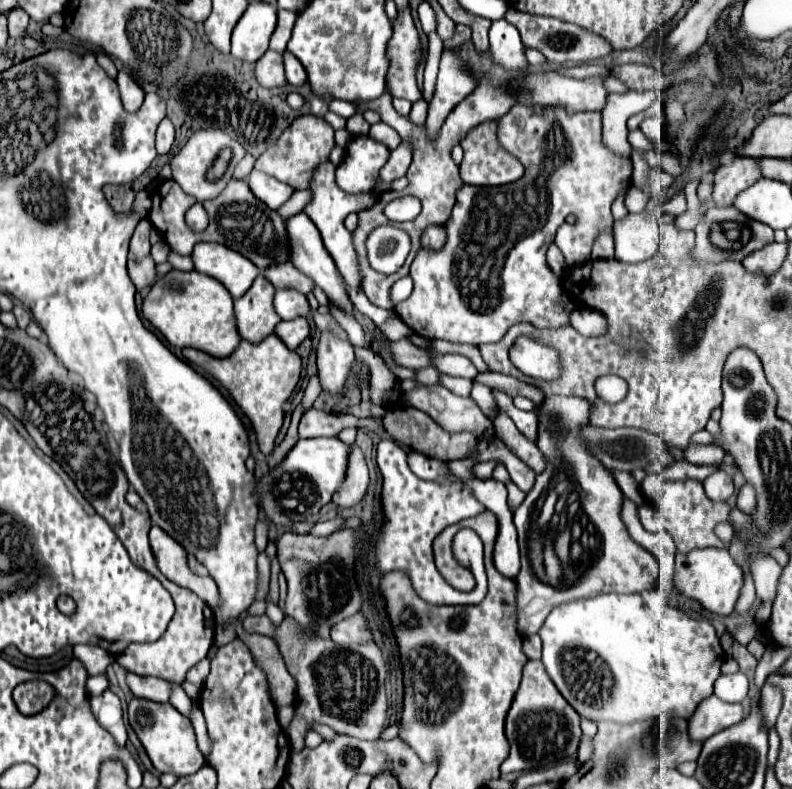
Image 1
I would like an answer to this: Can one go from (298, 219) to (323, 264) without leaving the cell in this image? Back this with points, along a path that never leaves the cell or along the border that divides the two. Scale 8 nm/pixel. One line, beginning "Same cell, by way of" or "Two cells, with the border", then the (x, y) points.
Same cell, by way of (309, 242)

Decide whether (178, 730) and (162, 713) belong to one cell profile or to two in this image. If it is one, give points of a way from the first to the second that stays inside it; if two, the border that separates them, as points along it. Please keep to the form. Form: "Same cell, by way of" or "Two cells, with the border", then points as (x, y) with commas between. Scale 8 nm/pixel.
Same cell, by way of (166, 721)

